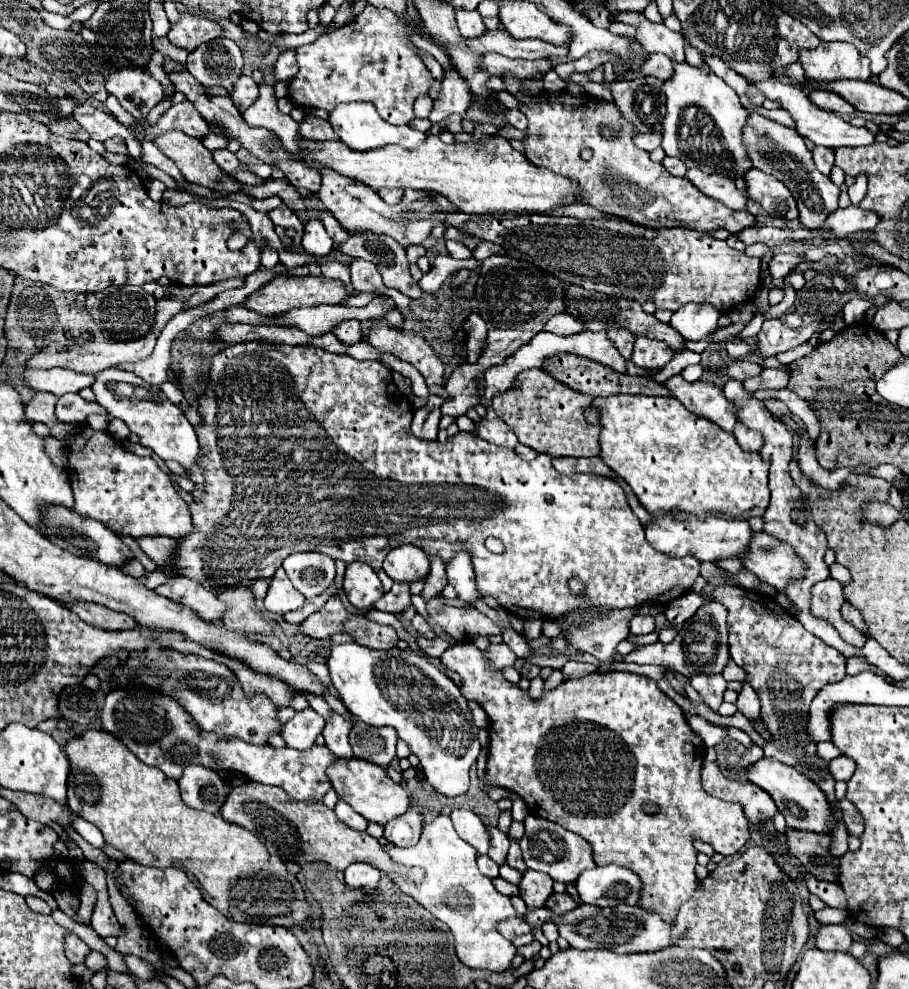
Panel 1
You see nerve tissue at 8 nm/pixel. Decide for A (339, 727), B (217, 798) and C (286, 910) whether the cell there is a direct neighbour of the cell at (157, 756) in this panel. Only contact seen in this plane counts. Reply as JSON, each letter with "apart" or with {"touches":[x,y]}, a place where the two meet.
{"A":{"touches":[330,751]},"B":{"touches":[195,764]},"C":{"touches":[136,756]}}

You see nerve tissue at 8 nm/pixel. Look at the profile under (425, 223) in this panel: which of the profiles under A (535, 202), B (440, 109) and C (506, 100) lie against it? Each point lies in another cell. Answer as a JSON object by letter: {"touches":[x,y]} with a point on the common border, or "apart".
{"A":{"touches":[434,192]},"B":"apart","C":"apart"}

